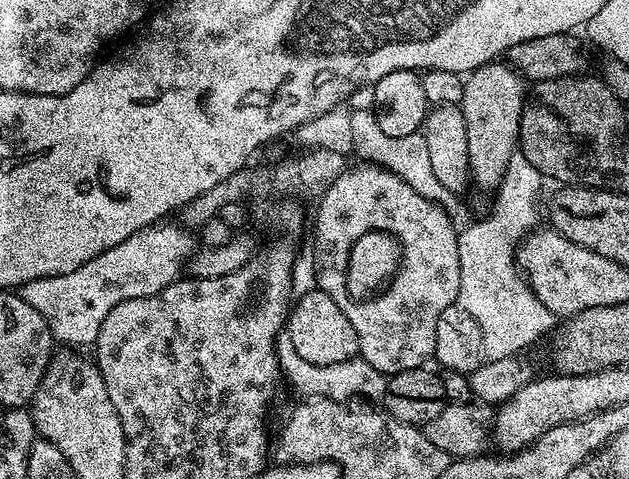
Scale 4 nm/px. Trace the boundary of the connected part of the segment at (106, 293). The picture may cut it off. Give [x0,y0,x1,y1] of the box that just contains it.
[20,222,196,345]

